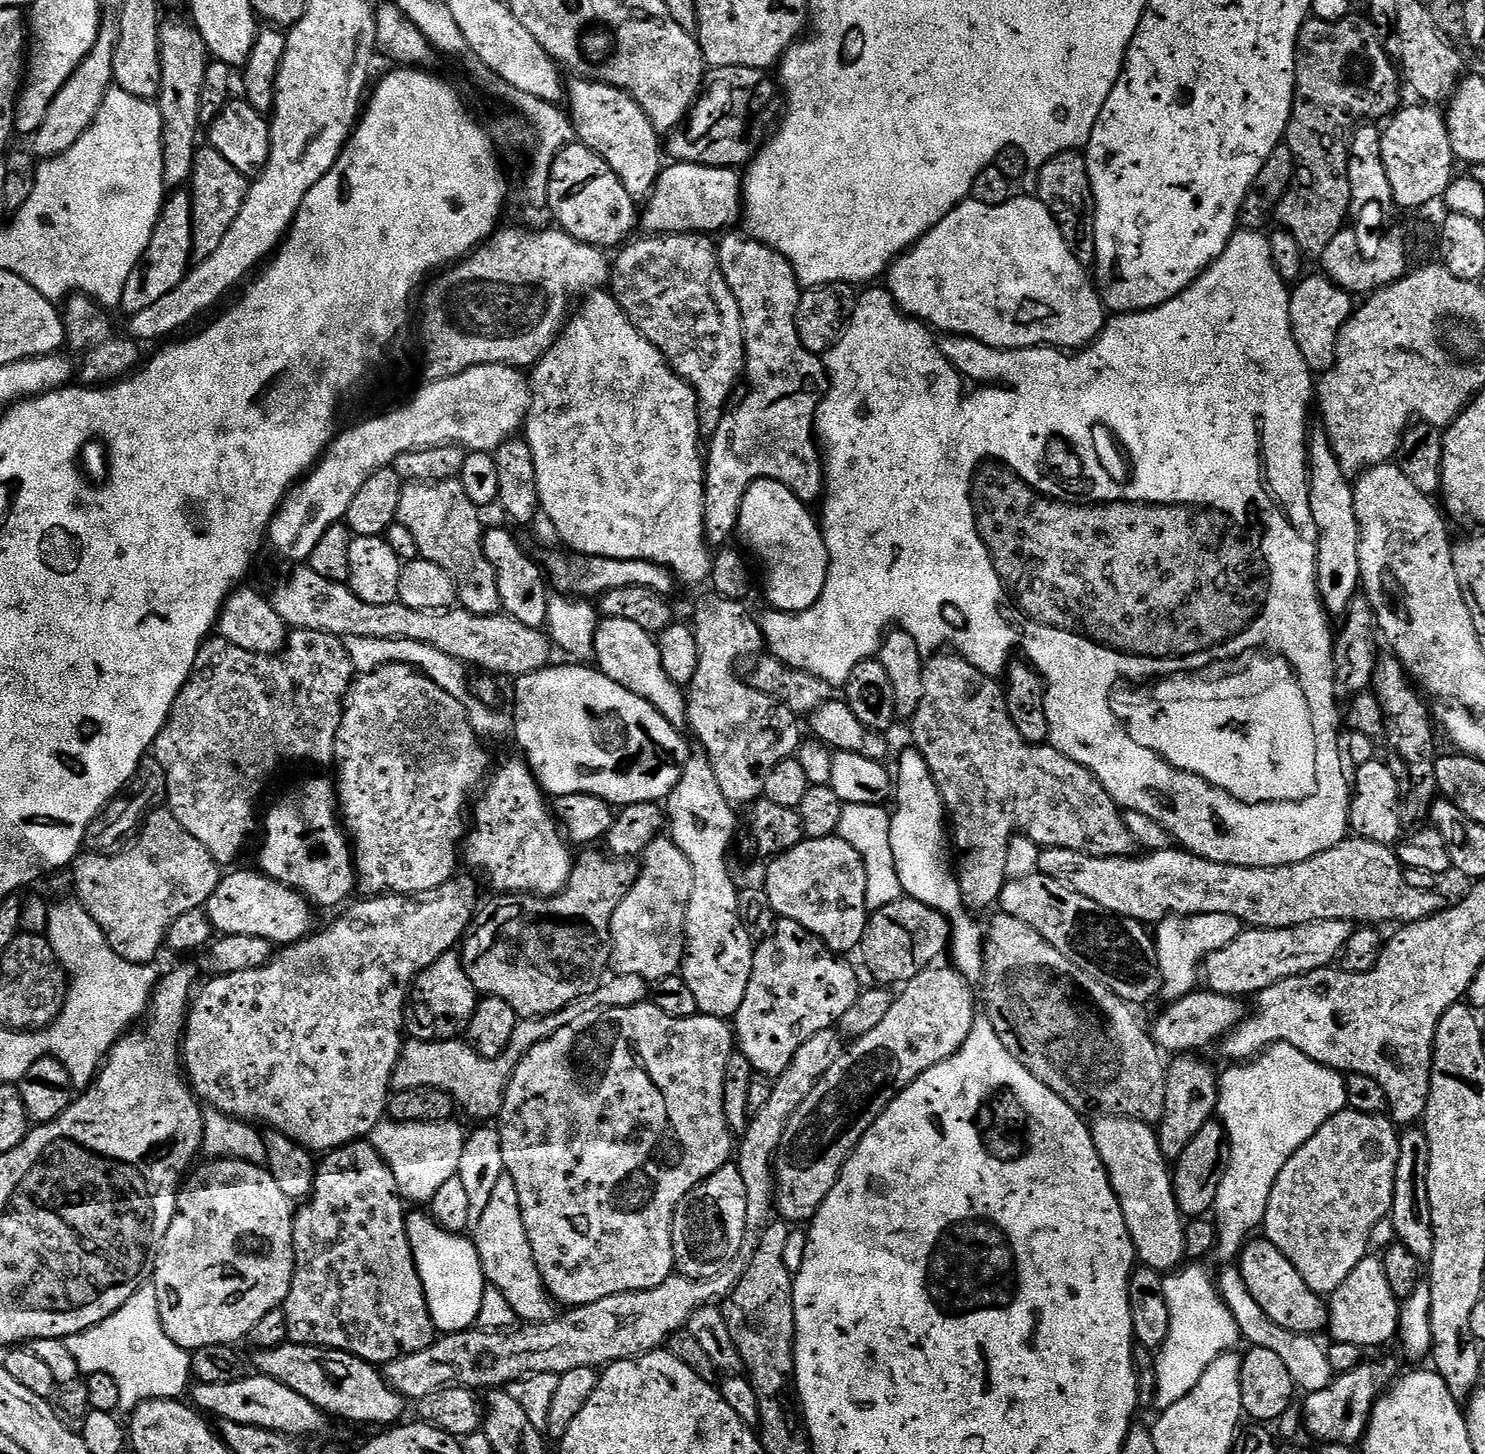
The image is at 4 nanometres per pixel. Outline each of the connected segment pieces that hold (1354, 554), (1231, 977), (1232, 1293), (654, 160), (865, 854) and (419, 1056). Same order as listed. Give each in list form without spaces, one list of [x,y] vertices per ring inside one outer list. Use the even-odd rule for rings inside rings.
[[[1316,430],[1310,436],[1310,463],[1308,465],[1308,493],[1310,512],[1316,523],[1316,585],[1320,600],[1329,617],[1344,618],[1348,607],[1358,596],[1360,583],[1360,527],[1358,514],[1354,514],[1354,484],[1348,473],[1342,470],[1328,436]]]
[[[1351,920],[1306,922],[1302,926],[1289,928],[1249,927],[1241,930],[1238,938],[1230,942],[1230,946],[1222,946],[1222,950],[1208,956],[1202,965],[1203,983],[1208,990],[1218,994],[1239,998],[1255,997],[1257,992],[1286,978],[1329,967],[1343,953],[1353,931]]]
[[[1224,1266],[1220,1272],[1220,1280],[1218,1276],[1218,1287],[1220,1295],[1228,1304],[1228,1309],[1234,1314],[1234,1322],[1238,1322],[1241,1337],[1245,1341],[1249,1340],[1248,1344],[1251,1347],[1266,1347],[1271,1353],[1278,1354],[1286,1364],[1295,1387],[1301,1393],[1317,1392],[1330,1386],[1334,1373],[1330,1366],[1327,1347],[1323,1343],[1320,1345],[1315,1335],[1298,1334],[1278,1326],[1278,1322],[1274,1322],[1274,1318],[1270,1318],[1270,1314],[1266,1314],[1262,1306],[1258,1306],[1258,1302],[1254,1302],[1254,1294],[1250,1294],[1249,1288],[1246,1287],[1239,1267]]]
[[[579,78],[573,79],[566,88],[566,111],[572,117],[572,125],[576,131],[576,139],[579,143],[587,146],[590,150],[594,150],[594,154],[598,154],[602,158],[602,162],[606,162],[606,166],[610,166],[610,170],[614,170],[614,174],[618,174],[618,182],[622,182],[622,186],[626,186],[626,194],[630,194],[632,199],[640,202],[647,198],[654,190],[654,186],[660,177],[660,169],[662,167],[662,136],[656,131],[656,127],[650,122],[650,118],[646,118],[646,114],[642,110],[642,106],[638,106],[638,102],[631,94],[624,92],[621,88],[615,88],[609,84],[599,84],[597,80],[581,80]]]
[[[845,804],[842,810],[842,822],[838,822],[840,839],[850,842],[866,866],[866,906],[869,913],[876,912],[882,906],[901,899],[898,870],[894,866],[894,850],[890,850],[889,809],[879,804]]]
[[[575,1007],[564,1008],[553,1016],[537,1016],[519,1021],[514,1030],[514,1038],[498,1054],[498,1058],[482,1058],[463,1039],[459,1040],[414,1040],[409,1039],[400,1049],[400,1061],[392,1075],[392,1092],[426,1088],[445,1092],[456,1101],[457,1105],[476,1122],[492,1122],[497,1119],[504,1105],[504,1091],[512,1080],[514,1070],[522,1062],[522,1058],[536,1044],[546,1038],[558,1034],[562,1026],[570,1026],[570,1022],[578,1015]]]

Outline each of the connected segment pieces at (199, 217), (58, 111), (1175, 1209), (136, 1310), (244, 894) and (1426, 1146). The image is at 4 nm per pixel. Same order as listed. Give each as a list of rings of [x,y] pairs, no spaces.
[[[200,146],[196,149],[194,170],[190,181],[192,198],[192,255],[197,261],[210,258],[214,250],[226,238],[230,226],[234,226],[234,218],[238,218],[238,210],[242,210],[242,202],[246,202],[249,177],[244,176],[218,150],[211,146]]]
[[[101,23],[100,33],[90,54],[82,62],[82,66],[78,66],[78,70],[70,74],[70,82],[66,82],[66,86],[58,90],[54,102],[50,102],[50,110],[46,110],[46,118],[42,126],[38,126],[38,130],[30,140],[31,151],[37,157],[51,158],[70,150],[70,146],[74,146],[74,142],[78,142],[78,138],[82,138],[82,134],[86,134],[86,130],[94,122],[108,89],[114,84],[112,75],[117,31],[115,23]]]
[[[1097,1116],[1091,1121],[1090,1127],[1094,1146],[1098,1150],[1098,1158],[1102,1158],[1106,1166],[1106,1174],[1110,1178],[1110,1186],[1118,1198],[1118,1206],[1122,1206],[1122,1218],[1126,1218],[1126,1230],[1130,1230],[1137,1261],[1143,1267],[1153,1268],[1161,1274],[1179,1269],[1186,1260],[1186,1238],[1184,1237],[1186,1220],[1176,1201],[1176,1190],[1172,1186],[1173,1173],[1170,1171],[1169,1161],[1160,1149],[1157,1129],[1134,1118],[1117,1116]]]
[[[150,1282],[141,1284],[140,1289],[120,1309],[110,1314],[110,1318],[98,1322],[93,1328],[79,1332],[77,1336],[67,1337],[66,1343],[70,1354],[74,1354],[74,1362],[78,1362],[81,1373],[110,1374],[110,1378],[118,1382],[120,1408],[124,1410],[136,1408],[147,1400],[175,1400],[183,1397],[192,1380],[191,1355],[174,1342],[170,1342],[166,1330],[162,1330],[156,1288]]]
[[[259,870],[232,872],[218,882],[218,890],[210,894],[206,911],[213,933],[220,936],[249,936],[266,938],[274,946],[297,944],[313,935],[313,905],[301,892],[265,876]]]
[[[1420,1126],[1409,1127],[1399,1135],[1400,1153],[1390,1219],[1396,1231],[1397,1241],[1414,1250],[1414,1254],[1421,1262],[1427,1262],[1431,1260],[1434,1250],[1434,1226],[1430,1218],[1430,1194],[1428,1193],[1430,1142],[1426,1138],[1423,1127]]]

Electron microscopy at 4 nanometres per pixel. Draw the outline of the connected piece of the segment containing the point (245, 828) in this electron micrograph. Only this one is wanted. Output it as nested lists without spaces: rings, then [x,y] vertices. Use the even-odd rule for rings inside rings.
[[[301,628],[289,631],[287,641],[279,654],[271,656],[258,656],[255,652],[250,650],[242,650],[242,646],[234,646],[234,642],[226,642],[219,638],[209,638],[201,644],[198,650],[198,658],[194,658],[194,666],[190,678],[182,686],[182,690],[178,694],[178,698],[174,702],[172,712],[168,715],[167,722],[162,726],[162,730],[158,734],[156,743],[154,745],[154,755],[158,762],[162,762],[162,770],[166,770],[166,786],[168,787],[168,794],[166,797],[166,807],[169,812],[174,814],[174,818],[178,818],[178,822],[182,822],[182,830],[186,830],[186,834],[194,834],[194,838],[198,838],[198,842],[202,842],[202,846],[206,846],[206,850],[210,850],[210,854],[216,859],[216,863],[221,866],[232,864],[240,856],[240,851],[244,848],[244,843],[251,838],[252,835],[257,835],[258,832],[258,812],[256,816],[256,807],[260,804],[260,795],[264,792],[264,787],[268,784],[268,779],[279,770],[283,764],[328,764],[331,765],[336,758],[336,739],[338,738],[338,726],[342,722],[342,714],[344,713],[344,696],[351,688],[354,679],[352,670],[352,663],[350,662],[350,654],[346,654],[346,646],[344,640],[338,636],[331,636],[330,634],[322,634],[318,630],[302,630]]]

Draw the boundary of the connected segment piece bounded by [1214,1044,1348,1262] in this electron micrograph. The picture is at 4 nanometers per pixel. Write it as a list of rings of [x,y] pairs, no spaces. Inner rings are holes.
[[[1274,1044],[1255,1060],[1228,1066],[1219,1081],[1218,1120],[1228,1131],[1230,1159],[1214,1209],[1214,1252],[1224,1262],[1232,1262],[1246,1238],[1263,1225],[1266,1202],[1270,1202],[1270,1190],[1274,1190],[1282,1166],[1325,1122],[1346,1108],[1348,1099],[1341,1073],[1314,1062],[1289,1044]]]

